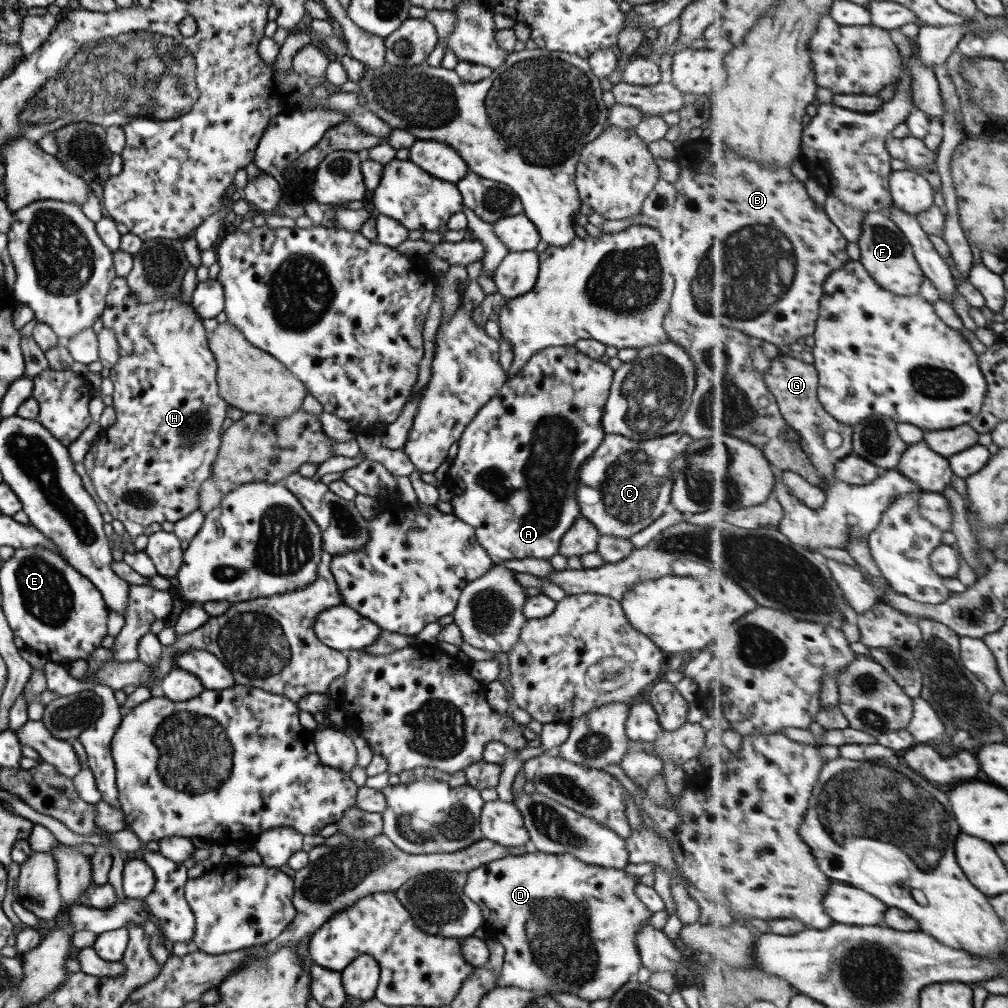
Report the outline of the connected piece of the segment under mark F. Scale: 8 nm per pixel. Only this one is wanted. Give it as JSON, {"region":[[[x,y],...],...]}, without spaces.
{"region":[[[881,211],[867,213],[863,221],[863,233],[858,243],[861,248],[860,262],[884,290],[901,296],[920,293],[925,274],[917,261],[909,238],[890,216]]]}

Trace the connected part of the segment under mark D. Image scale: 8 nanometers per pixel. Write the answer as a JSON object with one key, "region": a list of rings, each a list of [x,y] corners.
{"region":[[[531,849],[530,852],[522,855],[507,854],[505,858],[497,858],[497,860],[486,862],[466,873],[465,878],[465,885],[462,889],[463,895],[479,907],[485,922],[500,929],[499,939],[501,946],[504,948],[504,955],[499,976],[495,978],[497,987],[515,986],[523,990],[535,991],[539,995],[541,993],[551,993],[551,990],[557,993],[567,992],[567,994],[573,994],[590,1003],[593,1000],[609,998],[623,983],[627,982],[631,974],[637,972],[641,965],[637,948],[635,948],[635,931],[643,923],[650,922],[652,913],[635,897],[635,894],[633,894],[635,881],[627,877],[623,870],[588,865],[570,854],[545,854]]]}

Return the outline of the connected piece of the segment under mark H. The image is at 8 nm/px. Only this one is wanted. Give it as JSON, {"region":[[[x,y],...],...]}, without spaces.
{"region":[[[116,277],[109,285],[109,291],[105,294],[104,308],[101,312],[100,319],[103,327],[113,330],[118,345],[118,359],[110,368],[109,380],[113,384],[113,392],[111,395],[112,403],[110,404],[115,411],[115,422],[110,426],[101,429],[97,440],[89,446],[89,452],[85,454],[82,463],[88,474],[91,484],[99,500],[105,504],[109,514],[113,519],[123,523],[126,539],[129,544],[143,534],[143,530],[157,522],[177,522],[177,519],[187,516],[190,512],[197,510],[199,506],[199,486],[201,482],[211,476],[211,464],[217,456],[217,448],[219,448],[219,438],[222,434],[221,424],[226,417],[226,403],[218,396],[218,388],[215,380],[216,362],[212,352],[206,342],[206,334],[202,328],[202,319],[195,315],[188,303],[181,303],[179,295],[172,296],[169,294],[158,294],[158,296],[149,303],[140,304],[136,297],[126,288],[125,278]]]}

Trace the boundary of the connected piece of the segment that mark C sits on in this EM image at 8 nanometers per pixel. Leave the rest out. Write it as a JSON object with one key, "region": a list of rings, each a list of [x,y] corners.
{"region":[[[677,432],[677,438],[671,438],[673,434],[667,434],[669,438],[655,438],[655,440],[641,440],[633,442],[627,440],[621,434],[604,434],[599,446],[577,469],[578,490],[575,502],[578,504],[579,514],[595,526],[599,535],[620,536],[629,539],[632,534],[643,530],[653,520],[659,518],[664,508],[670,503],[671,474],[669,461],[673,461],[677,455],[683,455],[691,438]]]}

